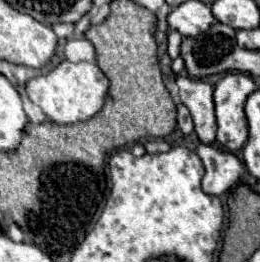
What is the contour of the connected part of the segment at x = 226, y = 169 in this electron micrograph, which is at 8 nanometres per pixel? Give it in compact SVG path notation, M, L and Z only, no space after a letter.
M201 143L197 147L197 155L205 165L203 191L207 195L223 195L225 191L229 191L233 185L239 183L243 165L233 153L225 153L215 149L213 145Z

